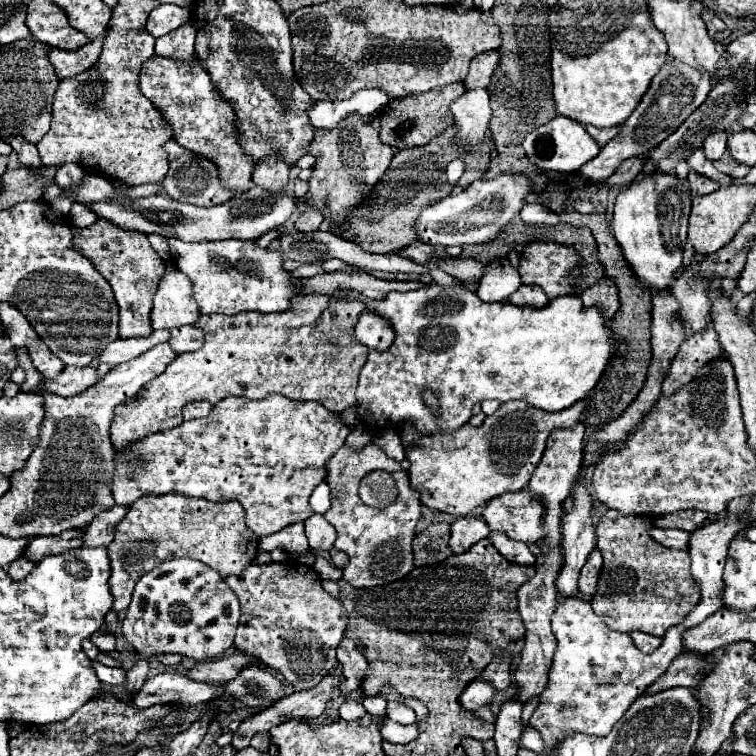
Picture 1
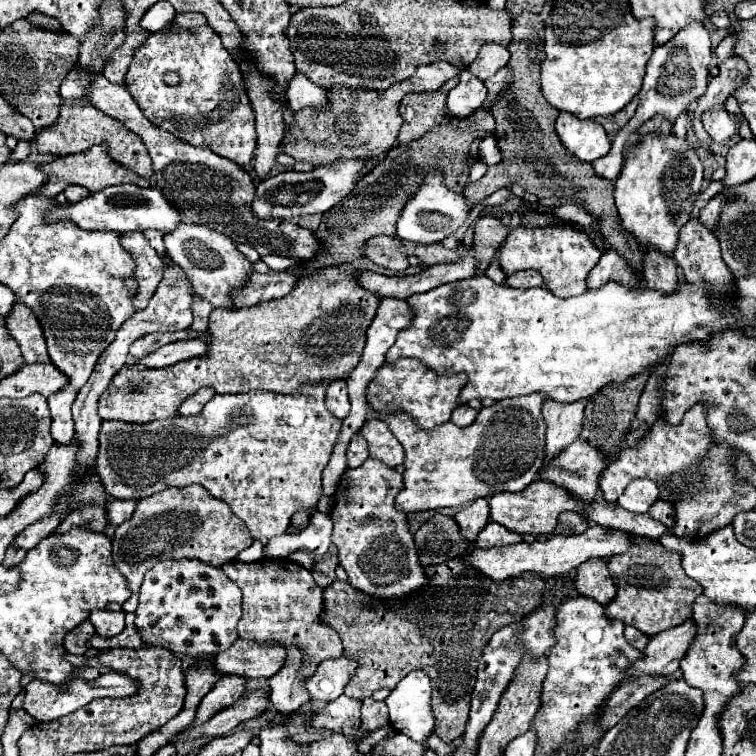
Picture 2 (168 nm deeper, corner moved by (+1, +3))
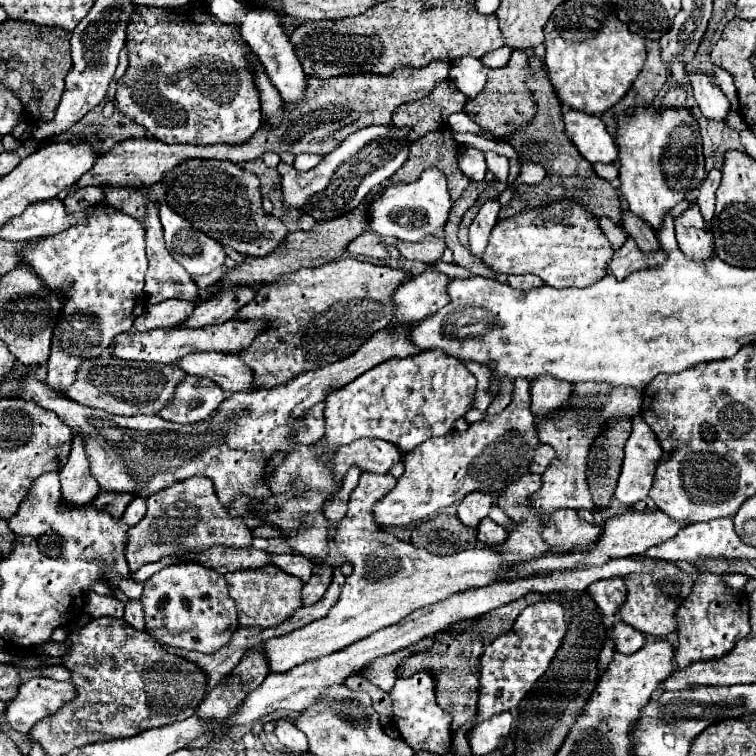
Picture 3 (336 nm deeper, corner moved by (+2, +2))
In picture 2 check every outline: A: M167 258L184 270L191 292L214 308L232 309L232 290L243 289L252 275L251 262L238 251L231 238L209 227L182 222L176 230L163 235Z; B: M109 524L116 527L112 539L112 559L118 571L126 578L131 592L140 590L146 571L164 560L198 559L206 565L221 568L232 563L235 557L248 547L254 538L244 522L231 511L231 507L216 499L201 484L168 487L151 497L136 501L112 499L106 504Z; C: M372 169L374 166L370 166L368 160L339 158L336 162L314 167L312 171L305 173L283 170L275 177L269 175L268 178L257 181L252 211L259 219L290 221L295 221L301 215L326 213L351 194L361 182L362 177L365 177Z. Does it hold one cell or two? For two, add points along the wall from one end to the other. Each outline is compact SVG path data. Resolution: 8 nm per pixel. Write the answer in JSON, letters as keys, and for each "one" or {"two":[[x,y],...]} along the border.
{"A":"one","B":{"two":[[138,501],[130,517],[116,527]]},"C":"one"}

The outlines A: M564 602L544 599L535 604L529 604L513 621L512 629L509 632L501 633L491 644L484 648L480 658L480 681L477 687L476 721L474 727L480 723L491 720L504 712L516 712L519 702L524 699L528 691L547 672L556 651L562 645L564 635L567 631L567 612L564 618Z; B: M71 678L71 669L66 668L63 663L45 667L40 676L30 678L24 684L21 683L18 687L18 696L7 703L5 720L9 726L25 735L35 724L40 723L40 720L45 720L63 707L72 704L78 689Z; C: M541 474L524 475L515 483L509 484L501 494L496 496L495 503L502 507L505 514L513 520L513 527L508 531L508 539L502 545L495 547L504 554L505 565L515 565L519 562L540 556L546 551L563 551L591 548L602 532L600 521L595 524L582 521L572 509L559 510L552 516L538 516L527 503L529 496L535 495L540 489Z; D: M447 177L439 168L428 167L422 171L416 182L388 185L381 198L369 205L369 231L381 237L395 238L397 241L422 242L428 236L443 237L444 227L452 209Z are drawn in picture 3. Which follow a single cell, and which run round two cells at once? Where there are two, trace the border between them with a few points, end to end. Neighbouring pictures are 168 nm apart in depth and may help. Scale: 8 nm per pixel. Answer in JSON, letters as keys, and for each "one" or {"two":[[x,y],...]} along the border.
{"A":"one","B":{"two":[[40,675],[58,680],[70,679]]},"C":"one","D":"one"}

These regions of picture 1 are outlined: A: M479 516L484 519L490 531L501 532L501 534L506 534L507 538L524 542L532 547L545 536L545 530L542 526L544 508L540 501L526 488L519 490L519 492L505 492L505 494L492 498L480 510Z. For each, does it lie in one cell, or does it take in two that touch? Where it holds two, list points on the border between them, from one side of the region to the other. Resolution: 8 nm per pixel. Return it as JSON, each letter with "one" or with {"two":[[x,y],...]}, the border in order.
{"A":"one"}

